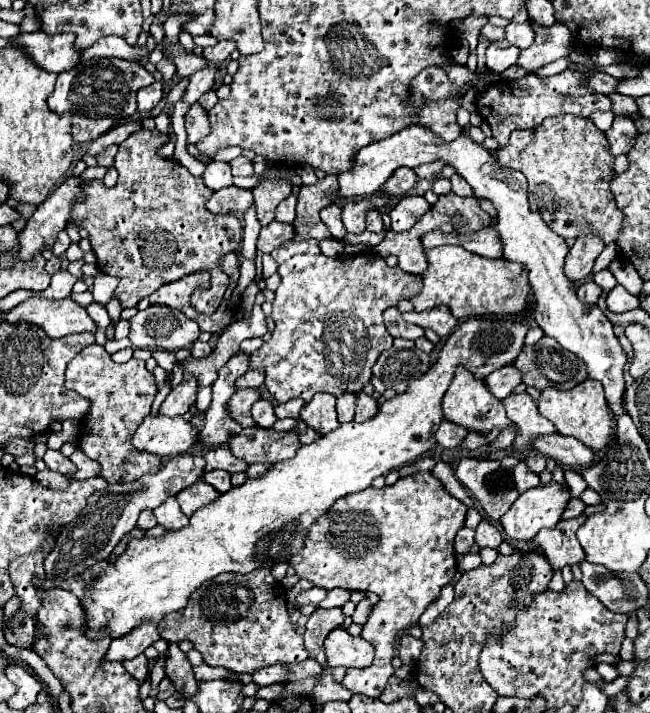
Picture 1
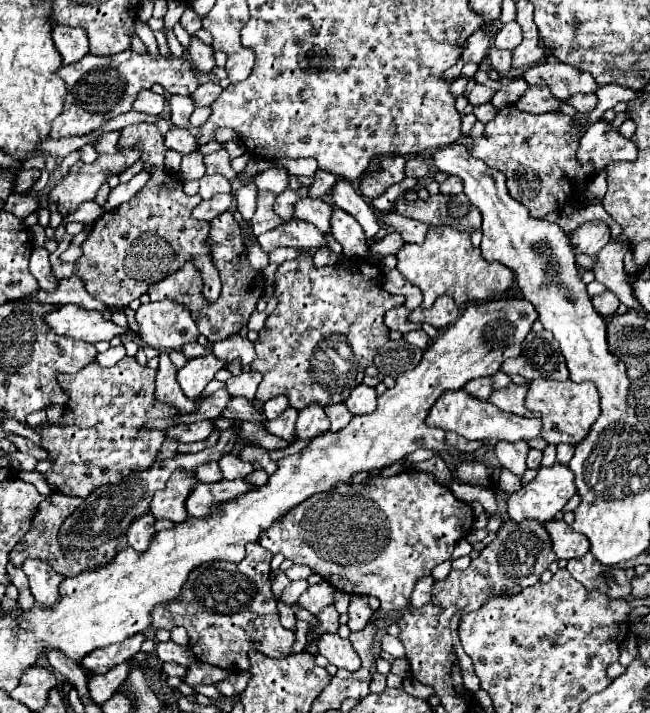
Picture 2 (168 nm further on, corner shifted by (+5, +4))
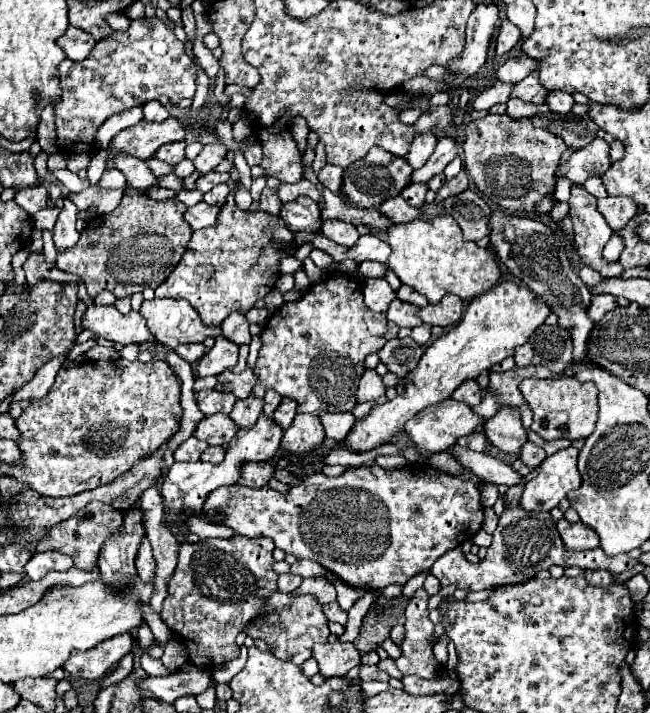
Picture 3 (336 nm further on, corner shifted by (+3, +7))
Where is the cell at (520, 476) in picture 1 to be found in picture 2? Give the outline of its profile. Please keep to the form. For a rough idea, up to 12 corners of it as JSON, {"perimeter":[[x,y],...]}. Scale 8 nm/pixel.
{"perimeter":[[498,441],[500,465],[518,477],[526,471],[526,441]]}

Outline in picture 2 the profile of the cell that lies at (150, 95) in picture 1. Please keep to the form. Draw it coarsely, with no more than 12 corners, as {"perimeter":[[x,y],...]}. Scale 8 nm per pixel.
{"perimeter":[[144,89],[134,103],[134,111],[160,115],[164,97]]}

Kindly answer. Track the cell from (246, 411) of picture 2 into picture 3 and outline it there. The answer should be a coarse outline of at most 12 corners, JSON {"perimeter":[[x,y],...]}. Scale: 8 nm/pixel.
{"perimeter":[[204,390],[196,394],[202,414],[230,414],[232,392]]}

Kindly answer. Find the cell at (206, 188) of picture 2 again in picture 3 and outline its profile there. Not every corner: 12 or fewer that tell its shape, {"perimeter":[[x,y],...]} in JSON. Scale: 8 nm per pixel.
{"perimeter":[[218,184],[204,194],[208,204],[224,204],[228,184]]}

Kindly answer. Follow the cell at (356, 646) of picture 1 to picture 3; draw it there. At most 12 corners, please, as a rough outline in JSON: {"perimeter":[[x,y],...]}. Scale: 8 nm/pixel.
{"perimeter":[[342,640],[316,644],[312,656],[324,678],[360,664],[356,646]]}

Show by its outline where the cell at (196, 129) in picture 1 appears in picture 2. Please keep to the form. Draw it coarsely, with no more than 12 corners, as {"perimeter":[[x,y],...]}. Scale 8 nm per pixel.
{"perimeter":[[172,125],[164,145],[180,155],[198,147],[186,129]]}

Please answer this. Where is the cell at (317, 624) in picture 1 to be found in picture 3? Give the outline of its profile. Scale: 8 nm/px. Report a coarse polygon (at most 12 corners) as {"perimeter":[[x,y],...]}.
{"perimeter":[[324,604],[330,622],[346,624],[346,612],[336,604]]}

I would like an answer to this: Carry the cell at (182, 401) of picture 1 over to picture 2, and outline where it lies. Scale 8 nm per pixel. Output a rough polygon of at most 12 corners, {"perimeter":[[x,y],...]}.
{"perimeter":[[208,353],[178,371],[188,399],[198,399],[226,363]]}

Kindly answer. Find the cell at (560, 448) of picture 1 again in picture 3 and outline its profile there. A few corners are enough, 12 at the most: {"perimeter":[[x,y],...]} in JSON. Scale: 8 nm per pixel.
{"perimeter":[[452,398],[408,420],[410,440],[444,452],[486,420]]}

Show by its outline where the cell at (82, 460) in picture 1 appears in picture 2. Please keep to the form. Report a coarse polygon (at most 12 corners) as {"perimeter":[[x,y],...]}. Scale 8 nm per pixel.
{"perimeter":[[37,471],[18,472],[16,477],[33,484],[44,496],[51,494],[44,475]]}

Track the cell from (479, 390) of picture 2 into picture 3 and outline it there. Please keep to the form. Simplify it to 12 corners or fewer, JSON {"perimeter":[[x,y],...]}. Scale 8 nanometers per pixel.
{"perimeter":[[466,380],[452,394],[470,406],[482,400],[482,388],[476,380]]}

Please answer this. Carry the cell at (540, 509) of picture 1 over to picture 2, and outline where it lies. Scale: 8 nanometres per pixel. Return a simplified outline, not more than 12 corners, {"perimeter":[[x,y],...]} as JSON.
{"perimeter":[[566,465],[540,467],[508,499],[512,521],[552,521],[576,493]]}

